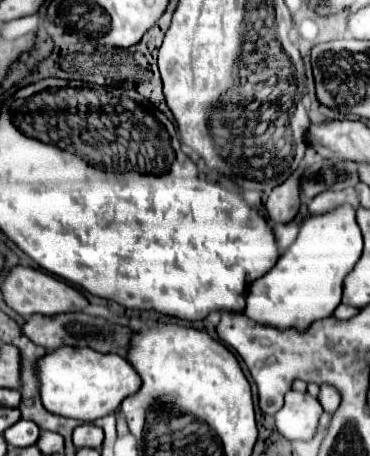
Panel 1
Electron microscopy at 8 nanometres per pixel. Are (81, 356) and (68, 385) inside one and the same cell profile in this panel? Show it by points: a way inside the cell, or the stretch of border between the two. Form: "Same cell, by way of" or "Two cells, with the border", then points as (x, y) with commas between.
Same cell, by way of (74, 370)

